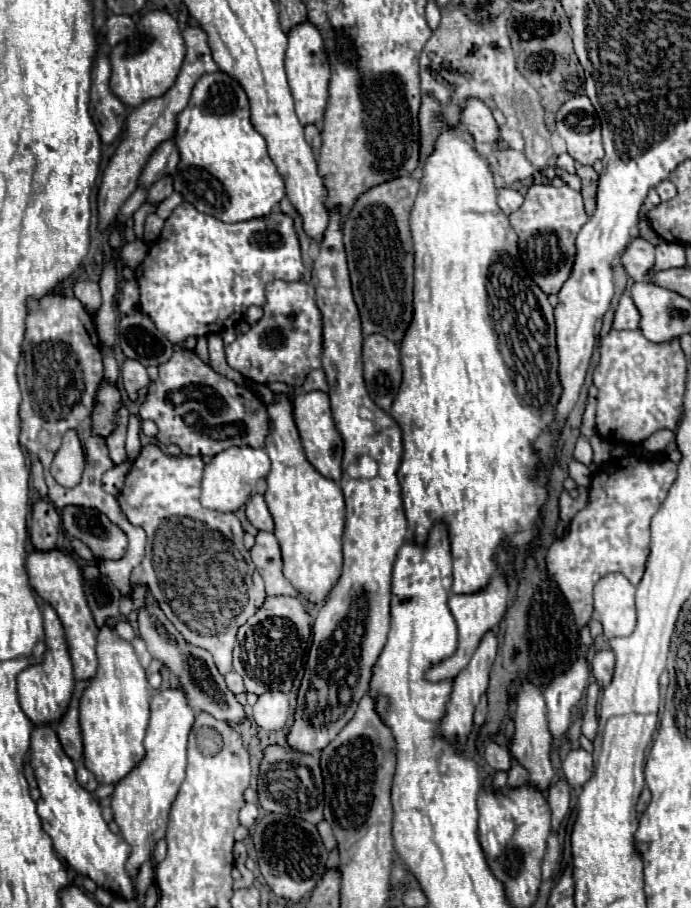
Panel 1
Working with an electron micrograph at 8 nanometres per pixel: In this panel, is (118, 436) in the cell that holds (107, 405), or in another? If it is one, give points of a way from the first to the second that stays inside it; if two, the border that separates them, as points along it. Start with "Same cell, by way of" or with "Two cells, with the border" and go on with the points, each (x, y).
Two cells, with the border (106, 439), (111, 434), (113, 434), (114, 427), (117, 427), (118, 409), (123, 404), (125, 404)

